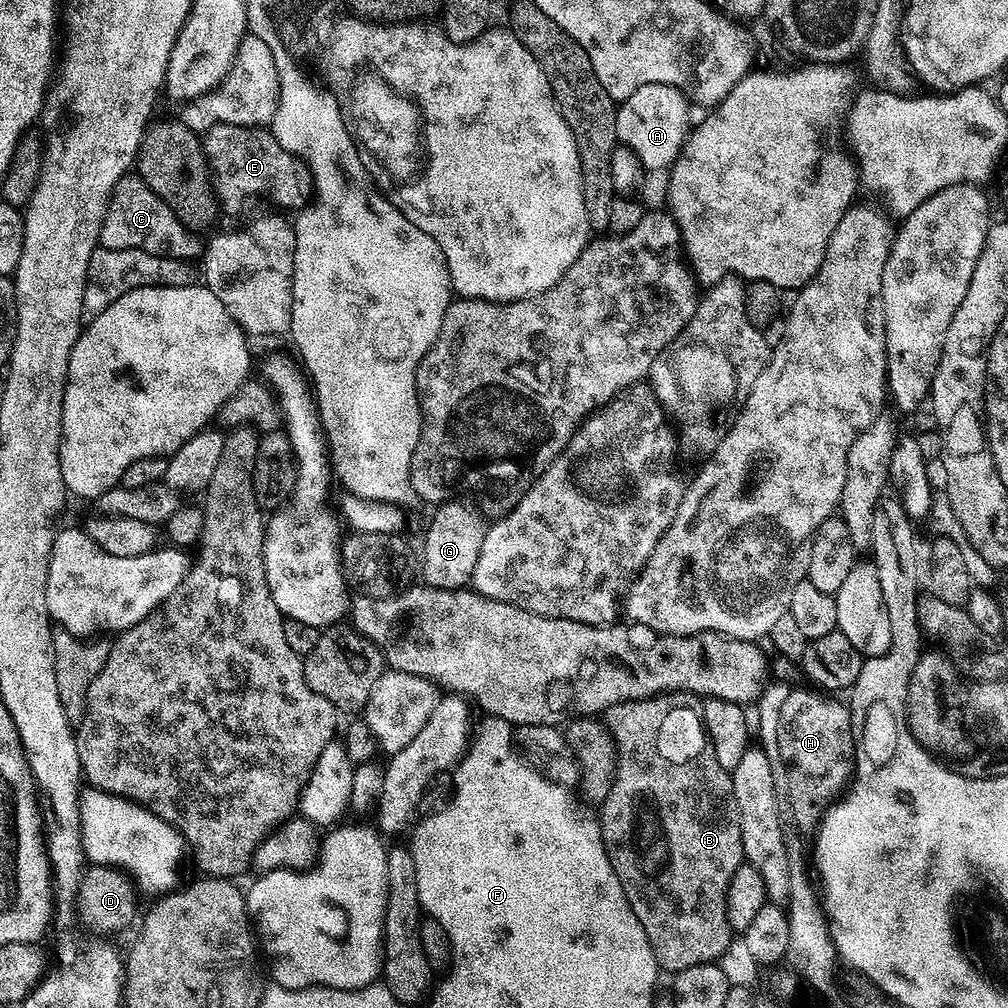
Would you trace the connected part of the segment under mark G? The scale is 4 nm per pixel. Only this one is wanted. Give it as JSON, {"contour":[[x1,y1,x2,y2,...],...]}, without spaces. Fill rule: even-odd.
{"contour":[[449,498,435,509,432,521,424,532,424,580,430,588,463,588,471,581,474,566,478,566,478,554,482,554,482,542,486,520,479,507,463,504,457,498]]}

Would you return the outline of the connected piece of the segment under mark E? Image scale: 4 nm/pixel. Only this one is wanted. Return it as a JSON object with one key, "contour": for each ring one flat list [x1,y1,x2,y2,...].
{"contour":[[219,124,203,133,202,143,212,171,212,186,223,215,236,216,259,204,273,204,276,210,289,208,292,214,307,209,314,200,312,175,299,156,291,156,267,127,246,128]]}

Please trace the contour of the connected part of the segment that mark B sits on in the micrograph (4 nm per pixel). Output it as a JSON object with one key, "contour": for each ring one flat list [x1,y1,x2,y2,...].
{"contour":[[663,695,652,696,648,700,622,702,608,709,606,723,615,738,618,755,616,777,598,808,602,838,608,845,608,857,614,866,614,874,618,874,618,880,622,882,622,890,630,902,630,910,634,910,634,918,642,922,642,930,646,930,646,938,650,938,650,950,654,950,654,958,659,962,661,969,670,974,677,974,699,964,719,961,719,956,731,946,734,933,726,914,726,898,730,880,734,878,734,870,738,870,738,866,745,863,742,827,739,826,738,806,735,805,732,789,732,773,718,766,716,756,700,756,700,748,709,744,708,733,704,728,688,728,688,724,684,724,684,716,688,716,688,712,680,712,680,708,684,708,684,700,672,700,672,704,668,704,668,699]]}

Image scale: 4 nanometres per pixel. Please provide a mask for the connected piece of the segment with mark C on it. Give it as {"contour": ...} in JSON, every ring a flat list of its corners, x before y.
{"contour":[[125,174,114,186,112,197,102,222,99,247,110,250,134,250,140,248,146,254,165,256,175,260,195,261,202,252,201,237,184,228,175,214,156,194,146,186,139,175]]}

